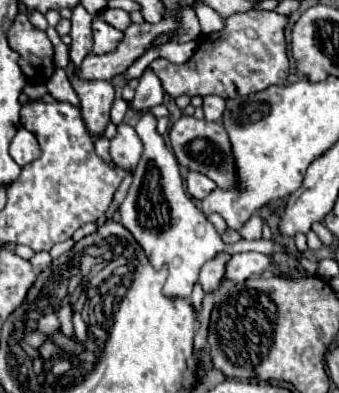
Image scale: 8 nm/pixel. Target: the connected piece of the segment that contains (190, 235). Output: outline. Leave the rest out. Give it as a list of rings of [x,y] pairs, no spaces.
[[[144,112],[136,124],[136,132],[144,144],[142,158],[134,170],[134,182],[120,204],[120,222],[134,234],[140,242],[142,250],[148,254],[148,260],[156,270],[162,264],[168,264],[168,284],[164,284],[164,294],[170,298],[188,298],[194,284],[198,282],[200,268],[214,258],[218,252],[227,252],[230,255],[256,251],[268,256],[278,252],[288,251],[275,240],[239,240],[233,245],[224,244],[216,228],[206,220],[206,216],[196,208],[192,198],[184,190],[184,182],[180,176],[180,168],[172,150],[166,148],[162,134],[156,130],[156,116],[152,112]]]

